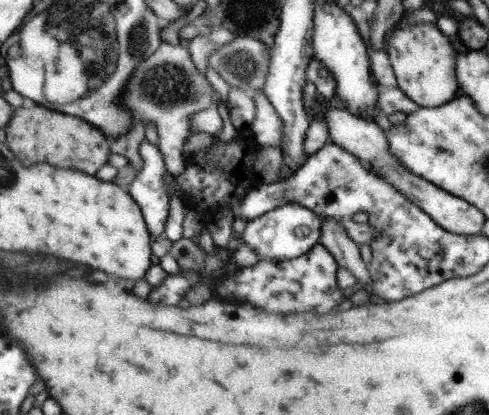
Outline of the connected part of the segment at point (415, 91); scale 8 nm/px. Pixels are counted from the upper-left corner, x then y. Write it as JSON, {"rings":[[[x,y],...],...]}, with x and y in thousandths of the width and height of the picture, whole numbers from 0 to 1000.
{"rings":[[[824,34],[787,106],[812,212],[855,258],[890,260],[918,246],[935,222],[928,176],[933,125],[920,96],[885,55],[847,60],[824,51]]]}

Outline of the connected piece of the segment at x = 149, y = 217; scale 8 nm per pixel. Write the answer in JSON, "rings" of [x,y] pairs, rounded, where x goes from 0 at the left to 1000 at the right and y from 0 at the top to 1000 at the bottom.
{"rings":[[[299,333],[290,342],[286,373],[294,400],[264,463],[286,492],[313,578],[325,578],[335,569],[337,530],[346,516],[346,472],[337,448],[339,390],[327,354],[309,347]]]}

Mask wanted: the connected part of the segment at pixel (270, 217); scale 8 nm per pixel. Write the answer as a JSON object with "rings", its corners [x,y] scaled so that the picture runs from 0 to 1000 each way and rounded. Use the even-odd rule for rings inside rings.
{"rings":[[[587,489],[530,525],[511,530],[495,571],[501,586],[526,612],[530,627],[558,624],[573,634],[581,627],[613,619],[652,586],[658,535],[658,525],[626,496],[611,489]]]}

